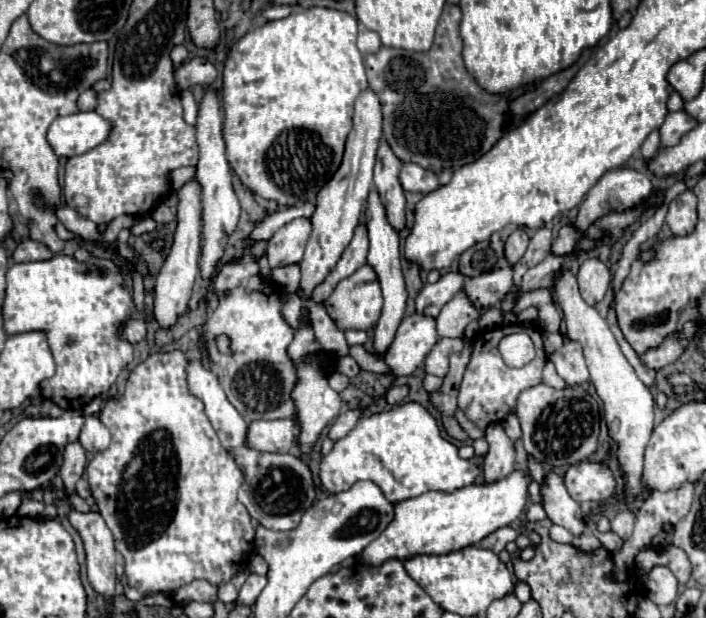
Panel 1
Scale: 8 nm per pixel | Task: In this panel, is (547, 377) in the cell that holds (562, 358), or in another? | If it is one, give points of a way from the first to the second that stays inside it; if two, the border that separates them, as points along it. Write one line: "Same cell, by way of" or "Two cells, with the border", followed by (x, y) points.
Two cells, with the border (547, 361), (552, 362), (558, 376), (566, 382), (567, 386)

